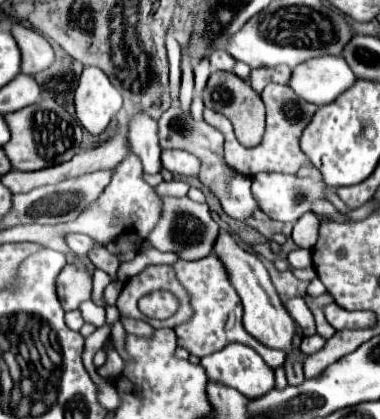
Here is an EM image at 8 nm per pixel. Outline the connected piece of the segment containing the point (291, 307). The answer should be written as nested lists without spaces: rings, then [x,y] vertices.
[[[300,297],[290,299],[290,301],[286,303],[286,309],[288,309],[288,313],[292,315],[292,319],[300,325],[300,329],[302,329],[304,335],[314,335],[314,333],[316,333],[314,315],[312,315],[312,311],[308,309],[308,305],[304,303],[304,299],[300,299]]]

